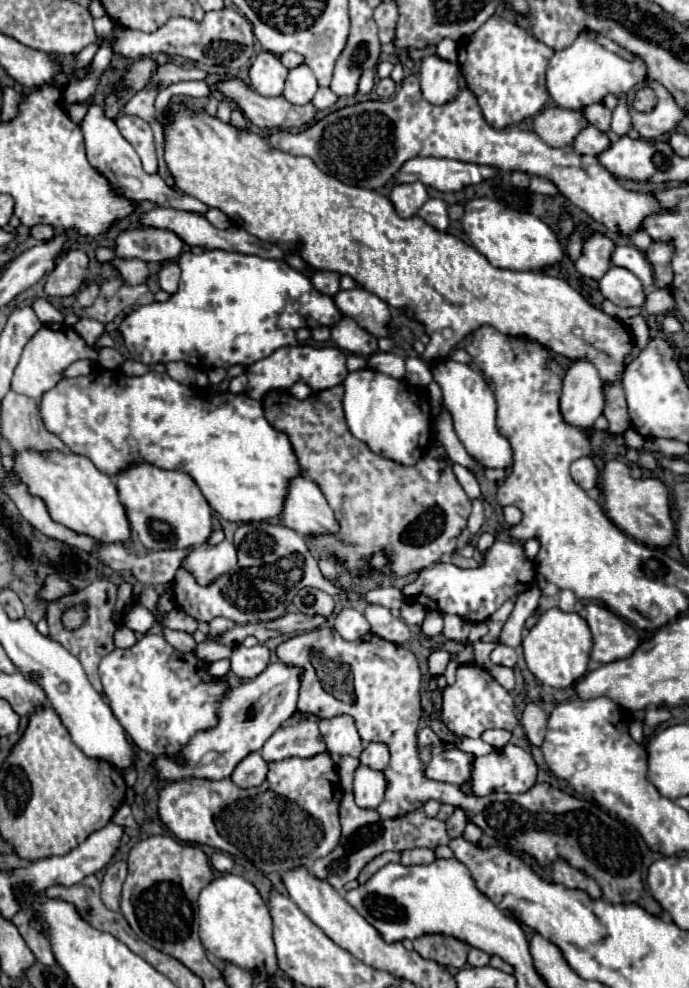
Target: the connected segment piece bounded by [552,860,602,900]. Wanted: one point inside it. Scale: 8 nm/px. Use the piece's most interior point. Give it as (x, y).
(562, 873)

